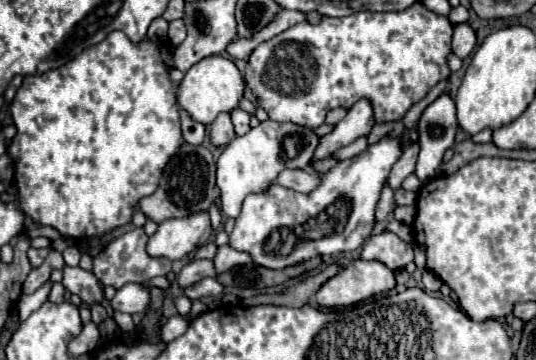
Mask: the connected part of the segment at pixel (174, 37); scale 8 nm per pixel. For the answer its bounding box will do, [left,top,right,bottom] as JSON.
[169,19,185,45]

